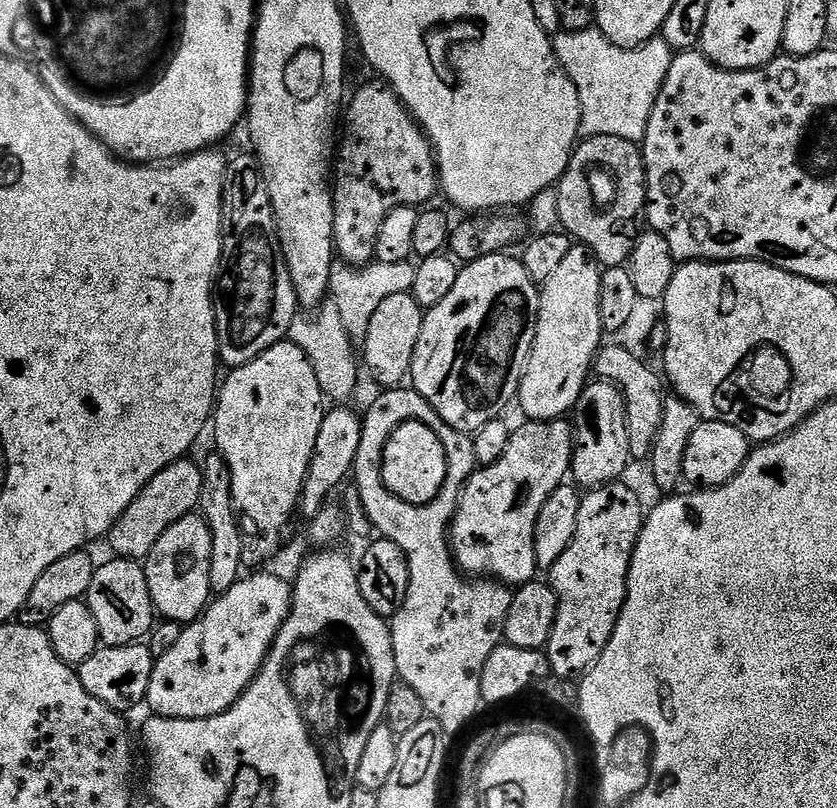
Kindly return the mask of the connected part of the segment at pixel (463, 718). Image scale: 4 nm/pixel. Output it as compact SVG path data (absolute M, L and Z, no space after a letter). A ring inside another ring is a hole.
M397 386L379 394L381 396L369 406L368 413L365 411L362 416L362 442L358 442L358 458L354 458L352 467L356 492L360 495L360 504L364 507L369 522L380 531L377 533L383 539L397 544L402 554L408 556L410 586L406 590L406 602L402 602L398 614L390 620L396 675L421 696L425 713L438 721L445 733L452 734L462 731L475 718L476 711L482 708L480 698L482 670L486 666L486 658L490 658L490 654L494 654L494 650L504 640L506 614L510 614L513 589L491 578L469 578L456 567L456 558L452 554L450 525L456 513L456 503L460 500L460 491L464 489L464 483L478 467L473 437L469 433L454 430L454 426L450 426L450 422L441 418L438 410L434 410L434 406L430 406L430 402L426 402L426 398L422 398L422 394L418 394L411 386ZM409 417L427 420L428 424L436 428L435 432L441 434L442 444L446 448L448 458L446 482L442 486L440 496L429 504L401 502L390 494L390 490L380 485L380 450L384 446L385 437L388 437L393 425L401 418Z

